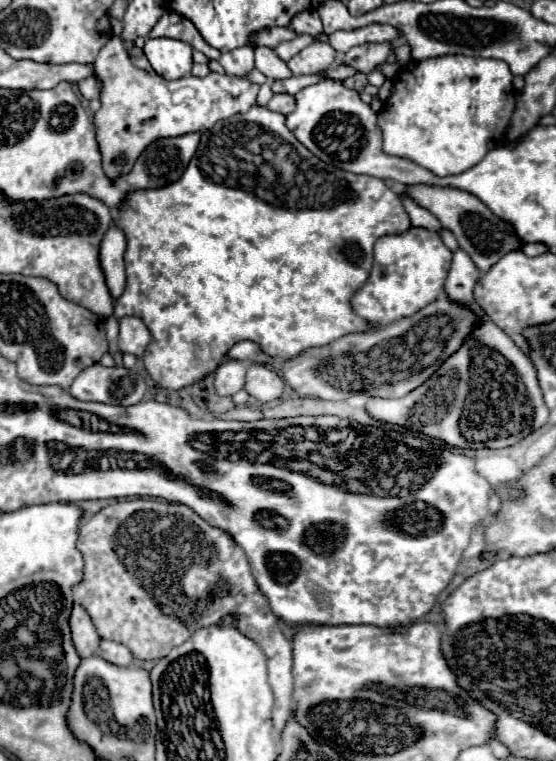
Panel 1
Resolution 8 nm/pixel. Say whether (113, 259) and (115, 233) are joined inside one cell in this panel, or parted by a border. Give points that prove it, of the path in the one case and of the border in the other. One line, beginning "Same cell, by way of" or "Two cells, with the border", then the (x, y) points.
Same cell, by way of (116, 246)

